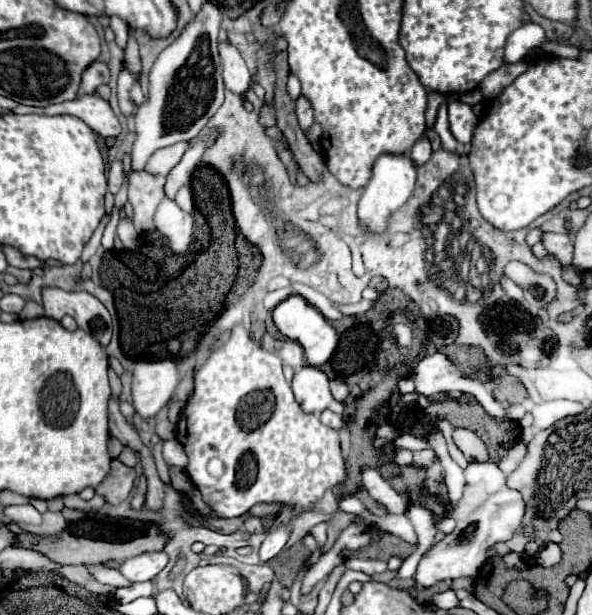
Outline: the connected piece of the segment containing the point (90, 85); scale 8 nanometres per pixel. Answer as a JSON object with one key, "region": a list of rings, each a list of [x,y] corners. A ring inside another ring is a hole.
{"region":[[[102,61],[90,63],[90,65],[84,69],[78,97],[80,97],[80,95],[88,95],[88,91],[94,91],[96,87],[106,85],[108,81],[110,81],[110,69],[108,69],[108,65],[102,63]]]}

